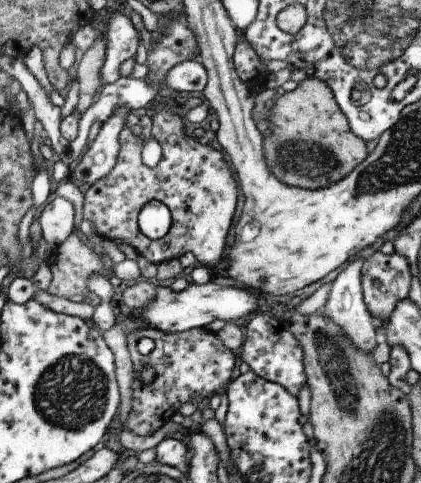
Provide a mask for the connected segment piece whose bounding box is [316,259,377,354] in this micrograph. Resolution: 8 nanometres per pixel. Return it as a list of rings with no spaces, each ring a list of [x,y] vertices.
[[[357,259],[348,263],[346,268],[332,282],[328,300],[323,305],[323,308],[316,313],[320,313],[323,317],[332,319],[336,324],[339,324],[339,327],[343,328],[343,335],[346,335],[353,346],[359,348],[359,351],[372,354],[377,346],[374,338],[376,336],[376,322],[368,312],[363,297],[361,270],[364,263],[364,259]]]

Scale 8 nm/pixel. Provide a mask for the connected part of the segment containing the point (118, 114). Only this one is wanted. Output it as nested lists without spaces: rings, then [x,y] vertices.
[[[118,107],[102,123],[102,127],[82,160],[70,173],[69,178],[76,178],[92,186],[97,180],[108,176],[112,172],[120,150],[119,134],[125,127],[128,107]]]

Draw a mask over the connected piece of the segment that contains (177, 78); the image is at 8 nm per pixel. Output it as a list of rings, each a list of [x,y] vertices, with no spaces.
[[[194,59],[173,66],[165,76],[166,86],[178,92],[202,95],[207,85],[207,72],[200,60]]]

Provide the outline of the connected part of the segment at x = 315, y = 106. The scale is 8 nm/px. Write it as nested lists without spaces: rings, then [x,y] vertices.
[[[308,77],[289,92],[281,92],[271,109],[269,131],[263,136],[263,151],[270,172],[291,187],[321,189],[342,180],[368,156],[366,142],[356,136],[336,102],[330,87]]]

